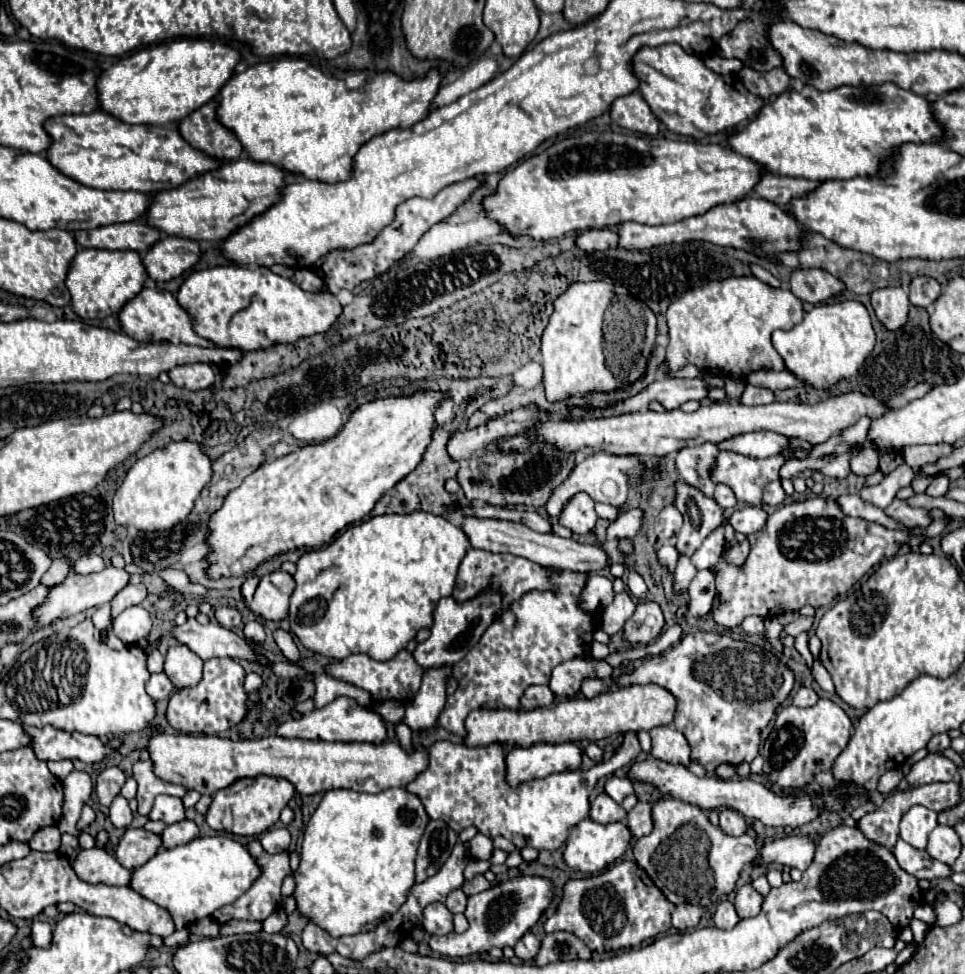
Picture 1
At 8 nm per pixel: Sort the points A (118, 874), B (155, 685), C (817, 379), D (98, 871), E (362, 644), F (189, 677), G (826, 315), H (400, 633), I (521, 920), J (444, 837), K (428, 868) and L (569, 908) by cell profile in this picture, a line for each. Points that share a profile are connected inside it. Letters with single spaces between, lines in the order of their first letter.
A D
B
C G
E H
F
I
J K
L

